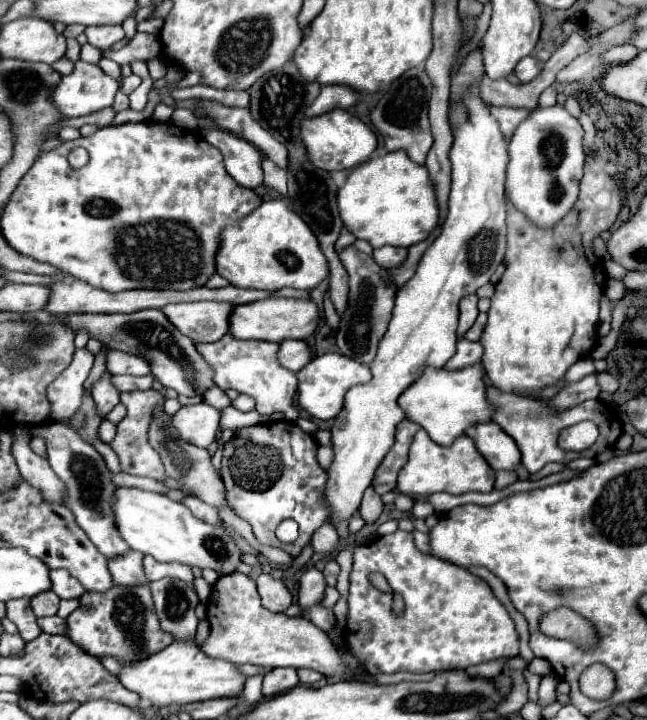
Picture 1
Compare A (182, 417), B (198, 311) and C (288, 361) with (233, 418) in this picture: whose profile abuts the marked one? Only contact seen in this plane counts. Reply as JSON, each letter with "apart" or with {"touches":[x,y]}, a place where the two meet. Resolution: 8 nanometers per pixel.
{"A":{"touches":[220,417]},"B":"apart","C":"apart"}

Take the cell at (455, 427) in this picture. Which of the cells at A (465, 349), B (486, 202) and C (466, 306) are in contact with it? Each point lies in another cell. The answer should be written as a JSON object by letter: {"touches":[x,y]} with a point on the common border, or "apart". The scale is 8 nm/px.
{"A":{"touches":[462,367]},"B":{"touches":[412,383]},"C":"apart"}

